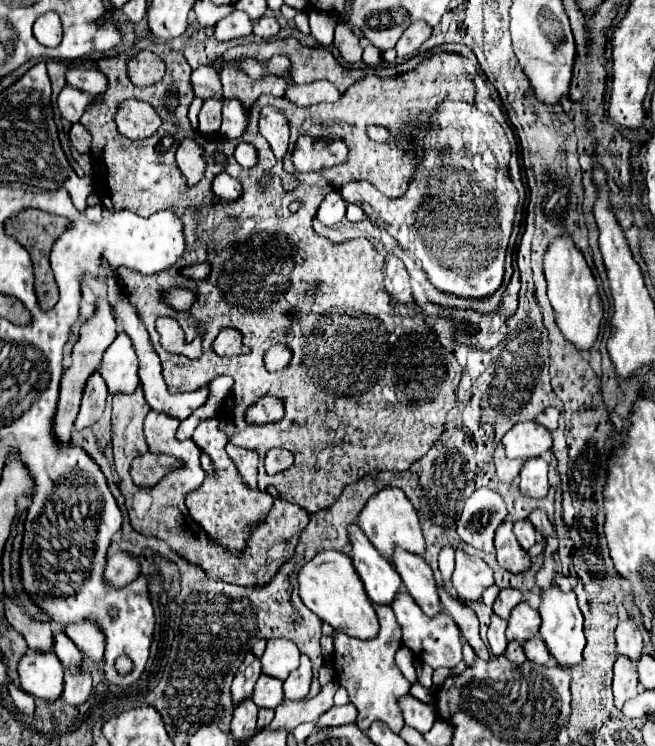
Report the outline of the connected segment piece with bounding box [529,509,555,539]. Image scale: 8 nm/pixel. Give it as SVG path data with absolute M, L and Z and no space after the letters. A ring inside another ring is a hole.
M535 509L535 511L531 513L529 521L533 523L535 531L539 531L539 533L541 533L545 539L549 539L549 537L555 537L555 527L553 527L553 525L551 525L551 521L547 519L547 513L545 513L545 511L541 511L541 509Z

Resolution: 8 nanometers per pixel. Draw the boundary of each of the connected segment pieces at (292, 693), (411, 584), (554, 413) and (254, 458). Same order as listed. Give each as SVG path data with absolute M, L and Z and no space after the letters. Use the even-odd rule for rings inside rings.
M301 655L301 665L285 679L283 691L285 699L303 699L311 683L311 661L307 655Z
M397 547L397 551L393 551L393 567L401 575L407 593L415 599L423 613L431 617L437 615L441 611L441 603L435 589L433 571L425 563L425 559Z
M547 407L547 409L537 417L537 421L539 421L543 427L547 427L549 431L555 431L555 429L557 429L557 419L559 419L559 411L557 411L555 407Z
M227 443L225 451L227 451L227 455L233 459L233 463L237 465L237 469L243 473L245 481L247 481L251 487L257 487L258 453L251 451L251 449L235 447L235 445L231 445L231 443Z

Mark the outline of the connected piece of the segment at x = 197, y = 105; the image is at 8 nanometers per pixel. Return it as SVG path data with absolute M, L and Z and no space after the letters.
M193 99L191 107L189 107L189 115L187 115L187 117L189 117L189 123L191 123L193 130L198 135L202 135L205 138L210 138L211 137L210 135L202 134L198 129L198 113L199 109L201 109L201 103L203 103L201 99Z

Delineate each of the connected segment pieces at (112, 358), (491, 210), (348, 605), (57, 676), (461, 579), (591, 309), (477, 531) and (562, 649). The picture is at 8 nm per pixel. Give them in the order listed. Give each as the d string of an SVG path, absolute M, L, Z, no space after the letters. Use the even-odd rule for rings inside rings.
M123 331L117 333L113 345L107 347L105 355L103 355L103 363L101 363L101 375L107 381L109 393L133 393L135 387L139 385L139 375L137 375L137 353L133 351L133 343L129 337L125 337Z
M443 101L435 113L435 127L421 125L421 135L437 131L439 141L443 143L443 151L437 151L437 179L431 175L421 175L413 179L405 191L405 195L393 199L379 193L369 181L347 183L339 189L347 203L355 203L359 207L367 207L367 217L377 223L391 225L391 237L415 255L423 271L427 273L429 281L447 293L457 293L463 297L487 297L491 295L501 279L503 279L503 263L505 263L505 249L511 237L513 217L519 203L517 189L509 179L509 155L511 145L503 127L493 119L491 113L483 113L477 109L475 103L467 101ZM451 143L463 143L461 149L453 149Z
M321 551L311 561L307 561L297 575L299 581L299 597L301 601L323 621L327 621L333 629L339 629L347 635L359 639L371 639L379 631L377 615L365 589L361 587L361 579L357 571L353 571L349 555L341 551Z
M27 651L19 661L19 677L21 687L43 699L43 701L57 701L63 695L63 665L59 663L55 653L37 653Z
M459 549L455 555L455 571L451 583L461 599L477 601L485 587L493 583L493 571L483 559L467 555L465 551Z
M559 235L549 243L543 259L545 279L547 279L547 295L557 315L557 325L561 333L581 351L589 351L597 339L599 323L603 317L603 307L597 291L597 283L593 271L589 269L583 253L575 247L571 235Z
M477 489L465 501L463 513L457 521L457 533L467 545L493 553L493 533L505 517L507 509L503 499L489 489Z
M557 585L541 591L541 605L539 615L543 619L539 635L549 647L551 655L559 661L559 665L575 665L581 661L581 653L585 647L585 635L583 635L583 615L577 605L577 597L573 591L563 591Z

